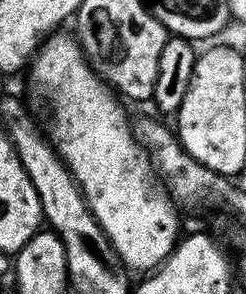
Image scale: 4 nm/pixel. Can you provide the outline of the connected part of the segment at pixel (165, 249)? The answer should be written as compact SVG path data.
M61 33L50 34L38 46L27 70L34 88L49 101L49 118L53 121L51 145L72 174L86 205L113 247L114 254L130 271L152 271L173 253L179 241L182 230L181 222L177 219L178 207L164 185L155 181L149 156L137 141L131 122L125 119L125 110L117 103L118 95L91 65L80 41L72 33Z

